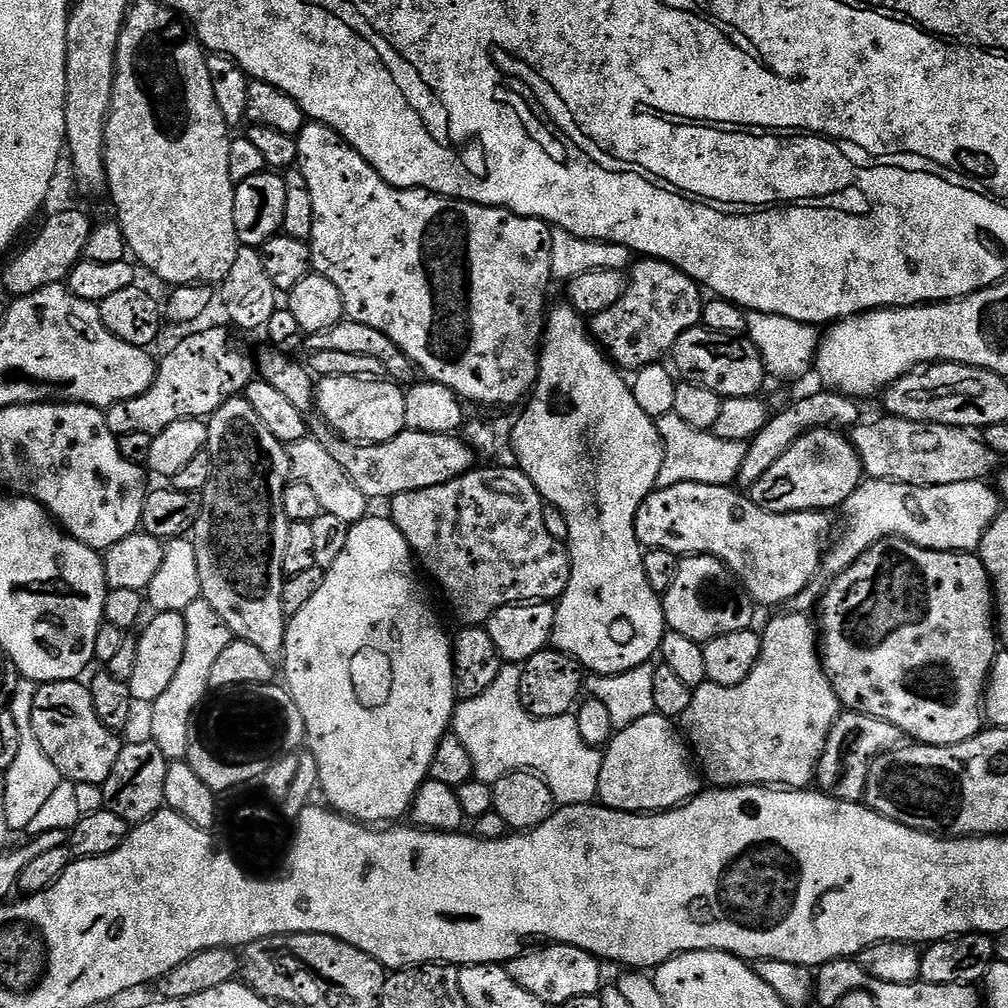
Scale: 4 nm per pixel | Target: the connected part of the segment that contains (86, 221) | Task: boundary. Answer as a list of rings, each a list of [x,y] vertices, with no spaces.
[[[64,208],[61,212],[54,213],[41,226],[40,233],[16,257],[13,255],[7,261],[9,264],[4,268],[4,288],[9,292],[9,297],[29,296],[46,286],[64,284],[74,266],[84,259],[93,223],[93,217],[88,217],[76,208]]]

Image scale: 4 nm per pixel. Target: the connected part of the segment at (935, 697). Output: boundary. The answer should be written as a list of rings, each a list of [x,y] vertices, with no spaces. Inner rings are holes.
[[[888,536],[870,545],[845,572],[831,577],[828,589],[820,600],[820,624],[818,620],[818,651],[832,684],[834,694],[841,705],[849,712],[861,712],[879,720],[890,722],[900,728],[905,737],[921,744],[933,744],[945,748],[958,742],[966,742],[981,732],[982,705],[986,700],[986,685],[992,674],[992,663],[998,655],[998,632],[994,627],[994,589],[988,579],[988,571],[984,569],[979,555],[970,552],[943,552],[918,546],[914,542],[904,540],[901,536]]]

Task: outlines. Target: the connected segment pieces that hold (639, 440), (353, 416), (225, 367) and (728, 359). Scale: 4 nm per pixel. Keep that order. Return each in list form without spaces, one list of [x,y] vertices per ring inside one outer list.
[[[567,302],[554,308],[546,316],[536,386],[523,405],[524,413],[512,428],[512,452],[516,455],[515,463],[534,482],[545,505],[562,510],[568,527],[566,547],[572,569],[570,582],[556,604],[551,647],[573,656],[581,669],[589,673],[622,674],[649,663],[652,655],[659,653],[666,631],[664,606],[658,593],[650,590],[650,582],[646,582],[646,570],[642,566],[644,552],[636,537],[636,515],[642,502],[656,488],[664,443],[656,429],[656,420],[634,402],[625,373],[592,339],[585,317]]]
[[[325,376],[316,384],[319,419],[346,440],[362,444],[381,444],[406,428],[405,389],[391,379],[369,380],[362,376]]]
[[[204,328],[197,336],[176,344],[164,360],[159,361],[156,378],[150,390],[138,398],[118,402],[107,409],[108,425],[117,438],[126,434],[150,434],[156,436],[174,422],[198,420],[215,414],[227,400],[235,400],[244,387],[257,375],[258,368],[232,341],[224,328]]]
[[[697,326],[686,330],[682,338],[678,338],[671,350],[670,360],[673,360],[671,363],[681,381],[706,386],[722,398],[746,398],[757,395],[764,380],[766,381],[763,359],[747,335],[727,336]]]

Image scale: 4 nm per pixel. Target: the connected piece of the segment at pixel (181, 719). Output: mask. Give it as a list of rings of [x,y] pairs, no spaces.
[[[195,600],[184,611],[186,622],[186,654],[182,656],[182,663],[178,666],[173,682],[169,689],[152,702],[152,740],[168,760],[183,760],[189,750],[189,727],[195,719],[196,712],[203,705],[210,692],[209,680],[211,667],[215,660],[226,650],[226,646],[233,640],[229,627],[218,617],[217,612],[205,600]]]

